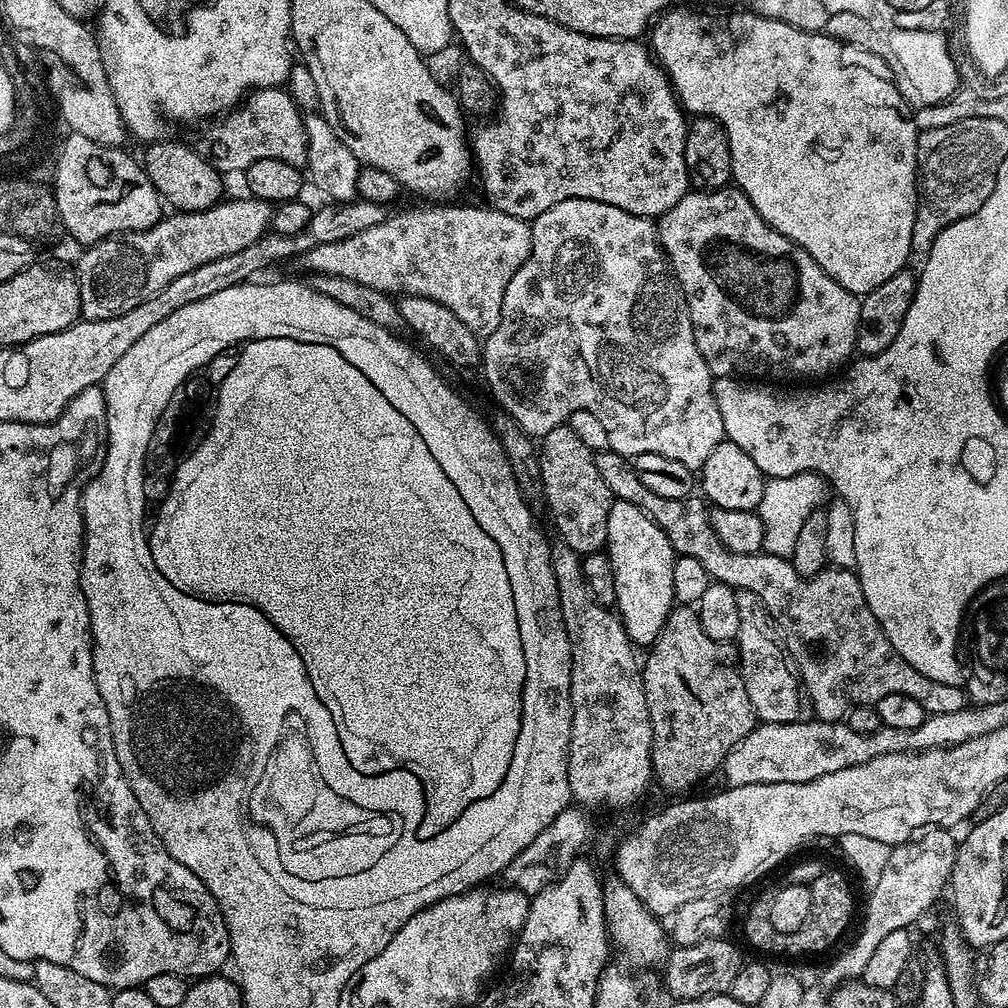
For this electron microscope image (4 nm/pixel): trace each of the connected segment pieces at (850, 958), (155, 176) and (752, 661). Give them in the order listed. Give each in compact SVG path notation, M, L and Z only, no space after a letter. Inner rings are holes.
M932 826L891 849L882 880L867 893L868 905L864 908L864 925L860 933L856 941L821 974L822 987L835 990L847 980L863 977L866 961L874 955L878 942L882 942L882 938L887 938L893 930L911 929L912 923L939 898L940 891L949 887L958 840L948 832L951 831L947 827Z
M161 138L149 143L142 155L144 172L160 194L165 205L173 204L173 209L182 212L201 212L221 203L224 192L225 177L212 165L207 155L195 152L176 140ZM221 195L221 196L220 196Z
M737 591L738 598L738 663L744 678L750 706L761 723L793 724L800 719L800 690L798 673L791 656L784 647L784 637L772 621L772 616L762 606L759 596Z

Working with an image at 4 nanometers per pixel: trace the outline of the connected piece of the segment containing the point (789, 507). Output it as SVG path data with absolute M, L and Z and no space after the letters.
M814 470L799 472L793 476L769 477L765 481L762 500L756 511L763 522L763 551L767 555L791 558L803 523L812 512L817 511L825 503L824 495L829 495L829 492L830 488L824 477Z

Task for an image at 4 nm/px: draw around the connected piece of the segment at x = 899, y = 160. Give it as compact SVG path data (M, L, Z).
M672 6L651 25L651 36L650 51L668 76L681 108L696 118L711 116L724 128L732 155L732 180L735 187L744 192L746 198L750 198L754 210L762 214L770 227L802 246L802 250L806 250L806 254L810 254L810 258L814 258L814 262L818 262L818 266L822 266L822 270L826 270L826 274L830 274L830 278L834 278L838 286L852 292L857 298L863 298L870 290L882 286L886 278L894 278L894 274L905 271L907 264L904 263L908 256L913 255L912 235L918 199L918 129L903 94L886 77L879 76L870 65L863 64L863 60L866 60L865 53L853 50L849 45L838 42L823 32L794 30L794 26L786 26L786 22L759 16L754 10L711 16L708 12Z

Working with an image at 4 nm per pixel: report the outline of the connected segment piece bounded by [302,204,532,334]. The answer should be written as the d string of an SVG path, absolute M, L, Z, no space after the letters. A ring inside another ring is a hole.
M460 204L457 208L440 208L444 206L432 206L436 208L416 208L413 212L404 212L401 216L392 215L385 218L378 226L370 226L370 230L362 230L353 236L342 238L338 242L326 242L325 244L315 244L309 252L303 253L302 260L308 267L309 273L321 272L322 274L334 274L338 278L350 278L354 282L362 282L362 286L370 286L379 292L389 294L420 295L422 298L433 299L434 302L441 303L447 309L452 310L470 328L477 334L487 334L493 332L498 326L500 315L502 314L502 302L506 294L506 286L510 282L510 278L514 278L514 274L526 262L526 258L532 249L532 230L529 221L519 220L510 214L500 212L491 206L483 206L484 208L467 208L466 205Z

